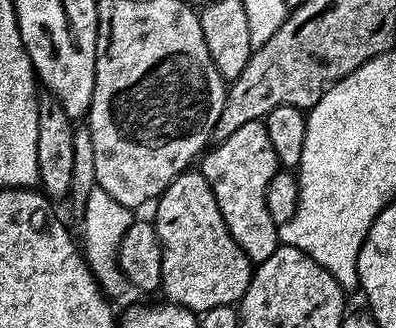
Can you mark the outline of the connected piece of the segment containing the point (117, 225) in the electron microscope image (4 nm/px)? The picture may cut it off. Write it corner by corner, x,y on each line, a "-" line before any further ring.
95,187
87,197
87,203
81,211
81,216
83,216
81,227
85,239
85,243
83,241
81,245
82,254
106,300
119,309
138,306
145,294
135,286
135,283
131,282
127,275
123,275
117,259
117,251
123,235
135,220
134,212
126,205
116,202
111,195
107,194
107,191

